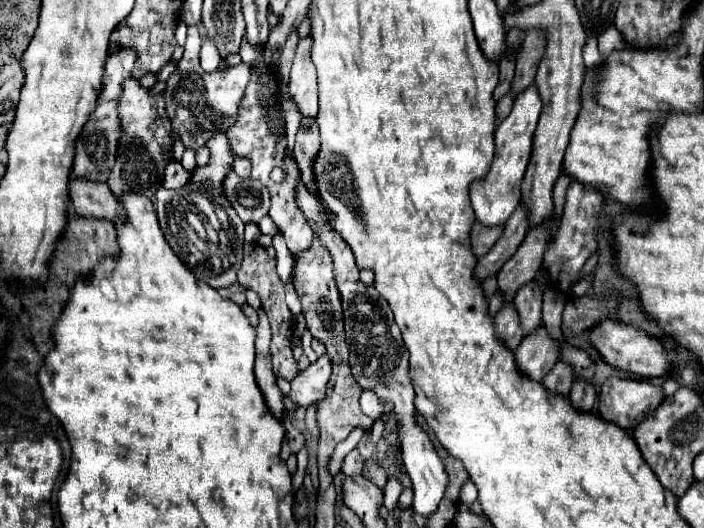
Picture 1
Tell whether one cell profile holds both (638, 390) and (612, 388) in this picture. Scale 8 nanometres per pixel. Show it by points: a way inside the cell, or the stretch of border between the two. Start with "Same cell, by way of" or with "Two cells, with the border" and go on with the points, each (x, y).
Same cell, by way of (625, 387)

